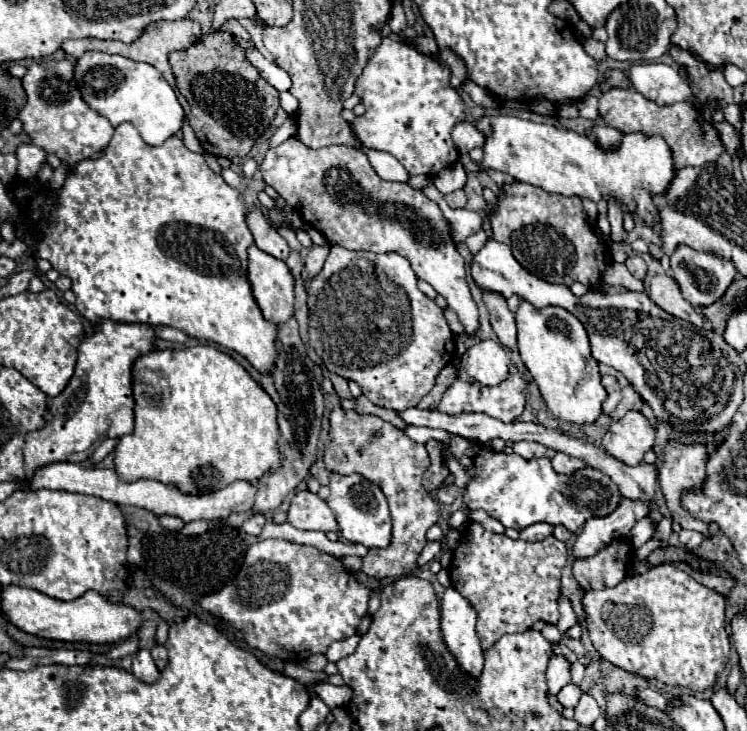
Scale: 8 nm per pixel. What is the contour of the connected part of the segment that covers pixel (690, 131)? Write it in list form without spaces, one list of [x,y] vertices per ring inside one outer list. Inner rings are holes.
[[[609,89],[599,97],[599,113],[605,119],[609,127],[619,129],[621,133],[659,133],[671,149],[675,149],[675,167],[691,167],[691,165],[703,165],[709,161],[717,161],[717,157],[723,153],[723,145],[719,141],[719,133],[715,131],[713,123],[705,121],[701,111],[697,111],[695,105],[687,103],[675,103],[669,107],[659,107],[657,103],[645,99],[641,93],[631,89]]]

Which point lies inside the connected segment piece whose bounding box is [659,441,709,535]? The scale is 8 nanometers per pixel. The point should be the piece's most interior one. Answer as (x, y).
(683, 467)

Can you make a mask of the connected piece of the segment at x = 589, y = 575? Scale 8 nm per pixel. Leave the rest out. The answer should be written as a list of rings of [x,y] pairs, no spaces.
[[[627,537],[611,541],[605,549],[587,559],[575,559],[573,577],[583,589],[615,587],[627,577],[633,561],[633,545]]]

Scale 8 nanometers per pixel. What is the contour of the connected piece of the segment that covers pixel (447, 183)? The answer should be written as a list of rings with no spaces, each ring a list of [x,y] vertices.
[[[457,161],[455,165],[449,165],[447,169],[443,169],[443,173],[439,173],[433,183],[443,195],[447,195],[455,189],[461,189],[465,185],[465,181],[467,181],[467,173],[465,173],[461,161]]]

